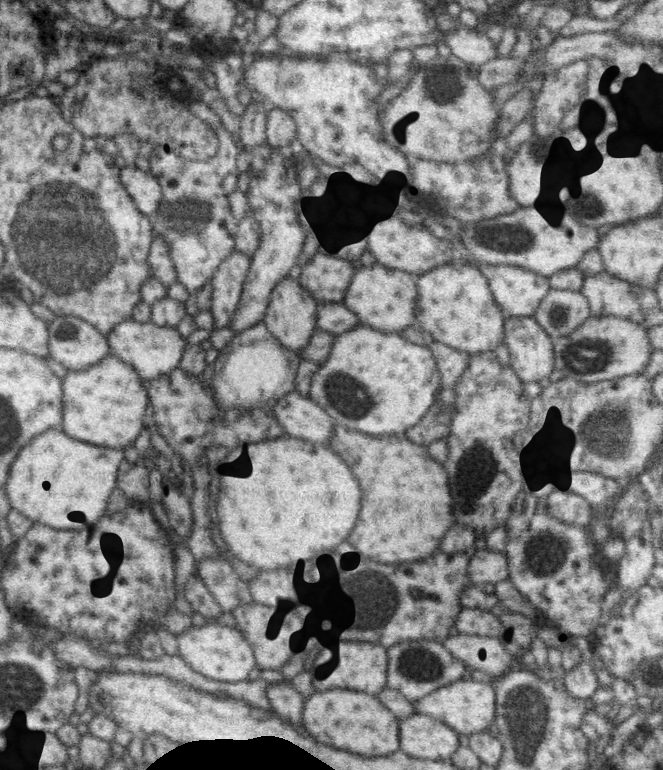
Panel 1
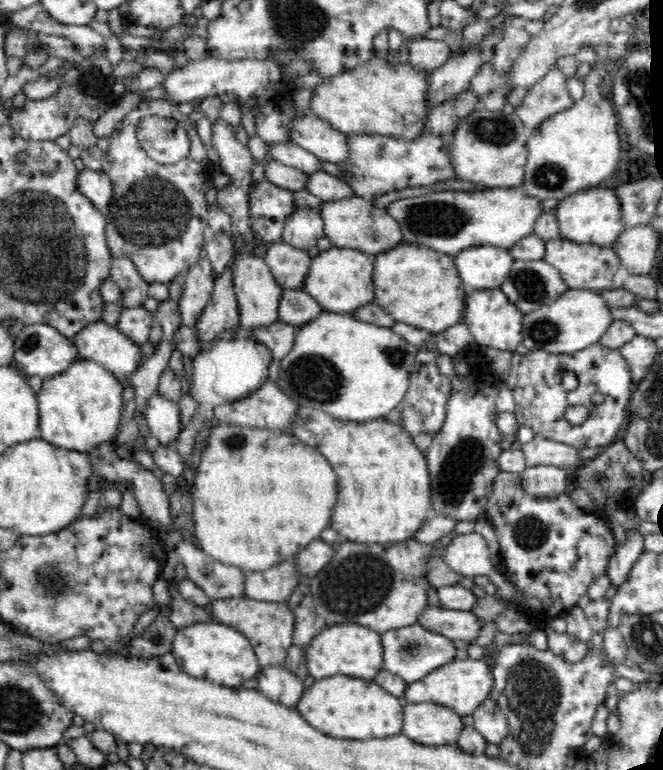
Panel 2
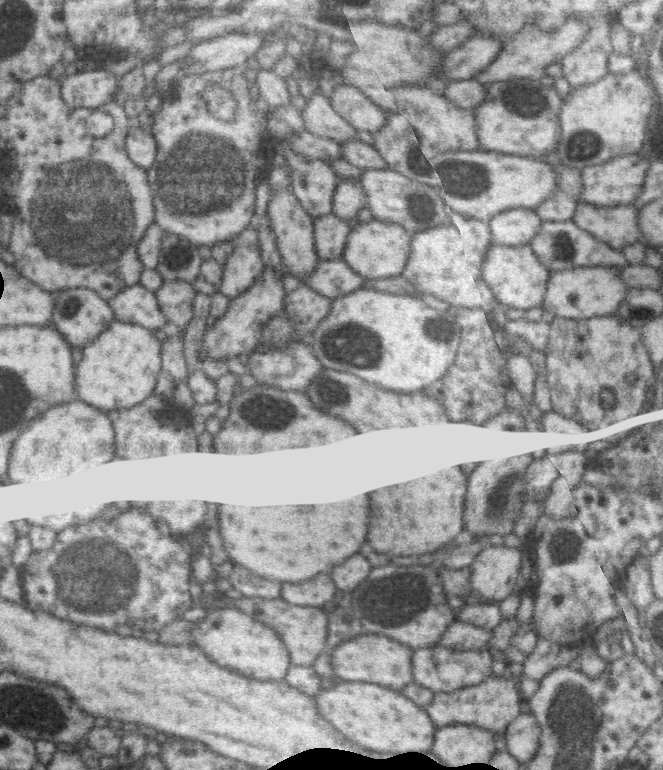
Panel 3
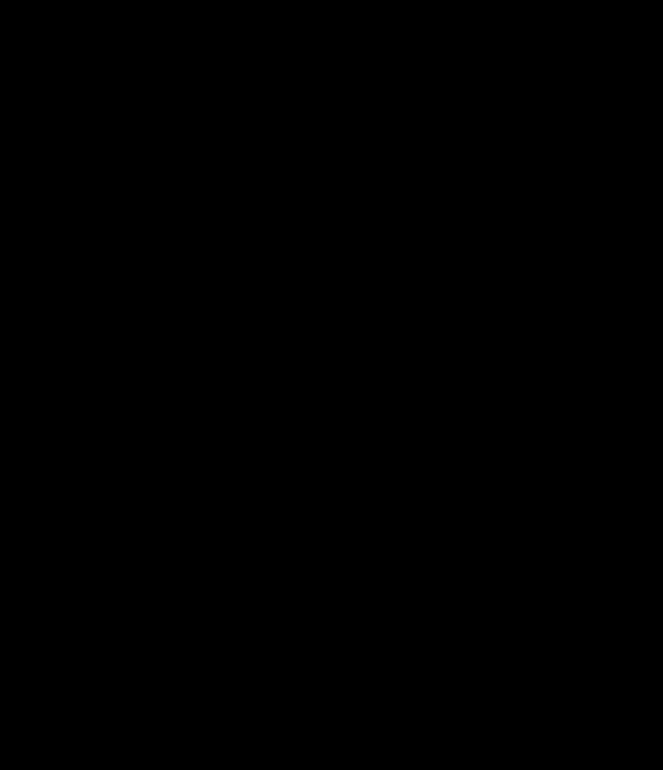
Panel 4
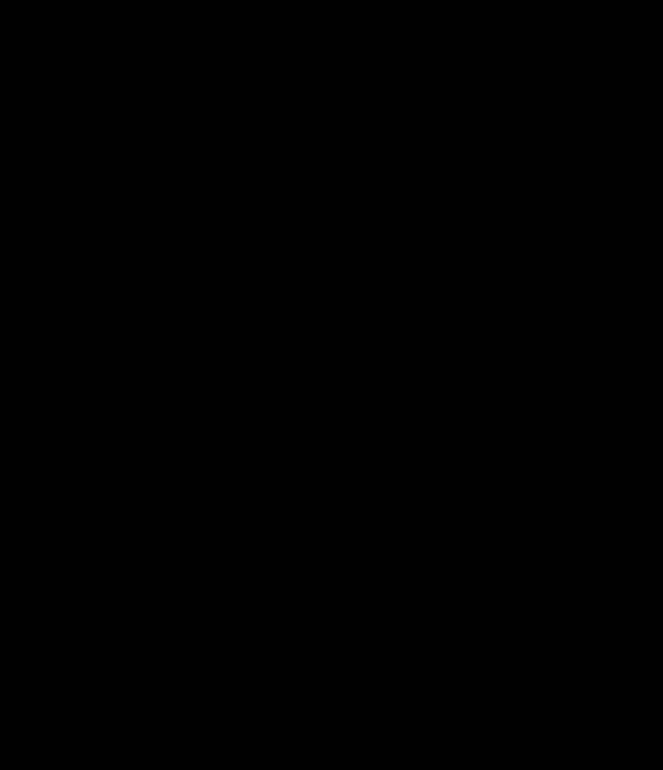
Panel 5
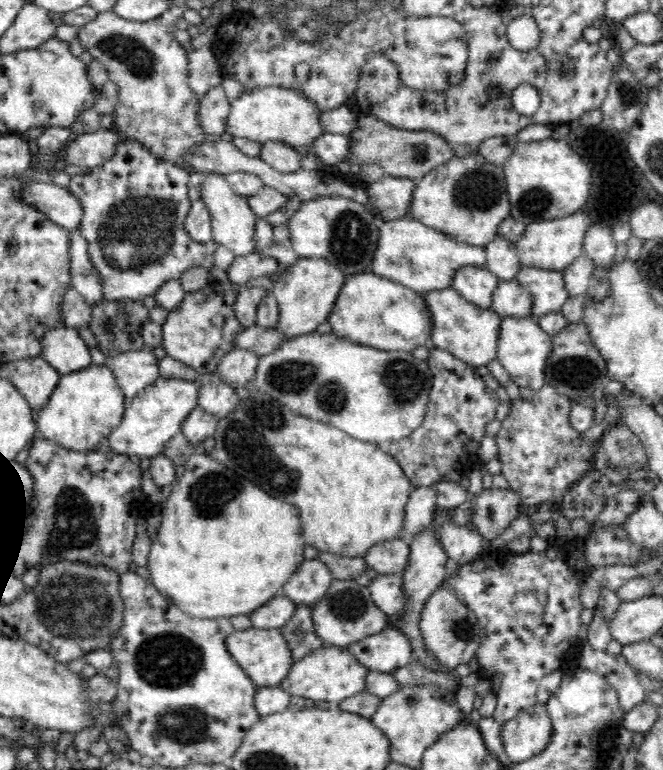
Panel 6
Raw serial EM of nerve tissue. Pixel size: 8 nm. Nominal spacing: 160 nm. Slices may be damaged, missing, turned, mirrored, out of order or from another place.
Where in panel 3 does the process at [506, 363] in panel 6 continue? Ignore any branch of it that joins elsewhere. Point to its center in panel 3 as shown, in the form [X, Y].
[578, 292]

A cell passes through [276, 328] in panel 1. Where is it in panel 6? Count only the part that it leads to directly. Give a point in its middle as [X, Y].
[233, 223]

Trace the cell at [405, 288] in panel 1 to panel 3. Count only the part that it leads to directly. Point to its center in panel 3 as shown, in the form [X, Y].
[375, 250]

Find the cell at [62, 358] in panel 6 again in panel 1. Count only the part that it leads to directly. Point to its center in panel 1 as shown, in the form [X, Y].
[153, 352]

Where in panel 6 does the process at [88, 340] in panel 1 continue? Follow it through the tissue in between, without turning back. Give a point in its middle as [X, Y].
[35, 380]

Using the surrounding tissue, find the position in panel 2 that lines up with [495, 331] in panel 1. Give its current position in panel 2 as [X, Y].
[471, 312]

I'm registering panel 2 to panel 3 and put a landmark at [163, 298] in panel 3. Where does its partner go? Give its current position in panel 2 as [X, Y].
[114, 328]

